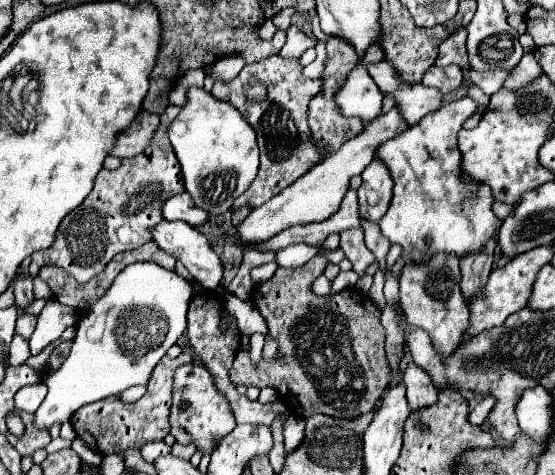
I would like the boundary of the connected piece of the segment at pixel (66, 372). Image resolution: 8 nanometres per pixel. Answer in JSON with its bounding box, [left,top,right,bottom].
[34,263,192,429]

